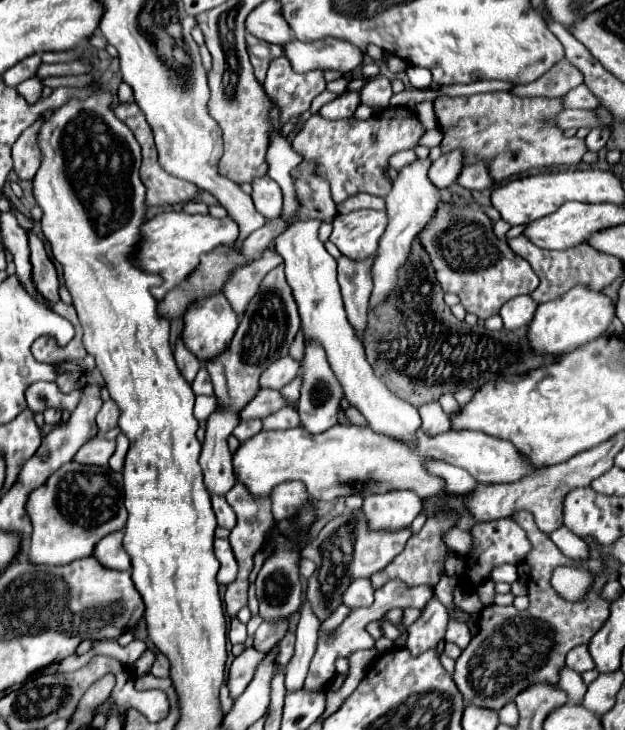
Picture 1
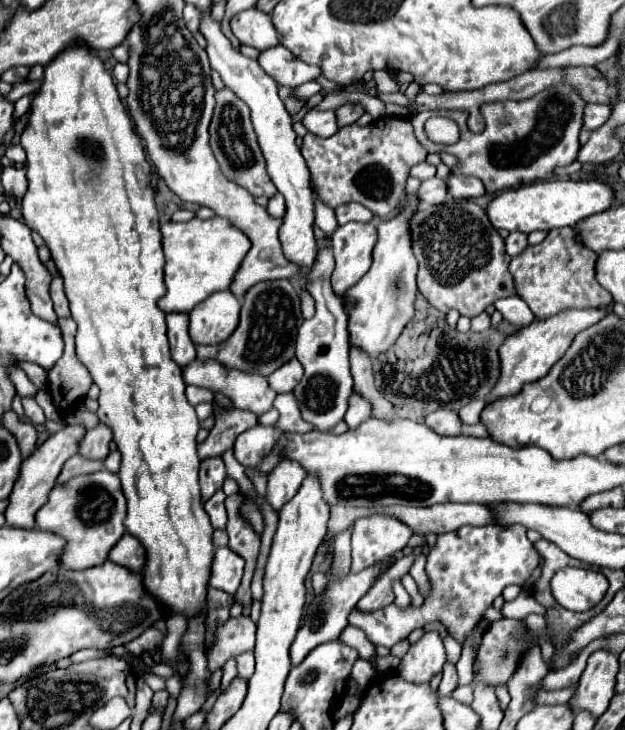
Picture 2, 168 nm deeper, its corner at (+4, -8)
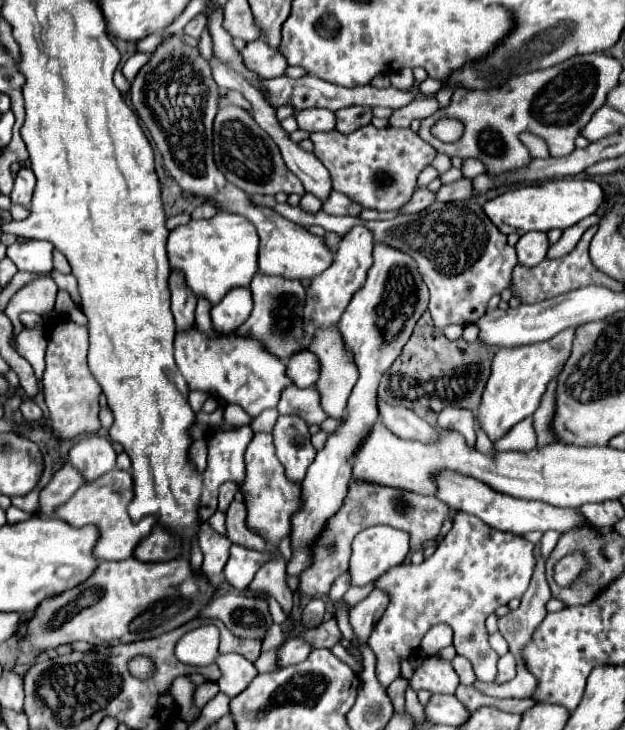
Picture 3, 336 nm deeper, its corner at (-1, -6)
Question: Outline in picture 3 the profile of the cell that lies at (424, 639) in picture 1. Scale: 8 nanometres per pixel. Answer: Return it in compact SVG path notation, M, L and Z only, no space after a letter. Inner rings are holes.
M431 656L423 660L423 664L417 668L417 672L411 678L411 688L415 692L429 690L431 694L455 694L455 688L459 686L459 676L455 674L451 662L441 660L437 656Z

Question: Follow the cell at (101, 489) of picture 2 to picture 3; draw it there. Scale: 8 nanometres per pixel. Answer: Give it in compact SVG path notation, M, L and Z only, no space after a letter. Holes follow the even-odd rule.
M111 470L103 474L99 480L95 480L95 484L83 484L73 494L73 498L67 504L63 504L63 508L57 508L55 516L69 522L71 526L87 526L87 524L99 526L101 538L99 538L99 544L95 546L95 556L99 556L99 560L125 560L133 556L133 550L137 548L137 544L143 538L147 538L153 526L157 524L155 516L149 516L149 520L141 520L137 524L131 522L127 514L127 504L131 500L133 500L131 474L123 470Z

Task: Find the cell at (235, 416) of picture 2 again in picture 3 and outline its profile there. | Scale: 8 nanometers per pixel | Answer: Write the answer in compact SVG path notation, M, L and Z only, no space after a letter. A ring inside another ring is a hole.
M197 440L197 442L193 442L193 444L189 446L189 458L191 458L191 462L195 464L197 472L203 472L203 468L205 468L205 458L207 458L207 450L205 450L203 440Z

